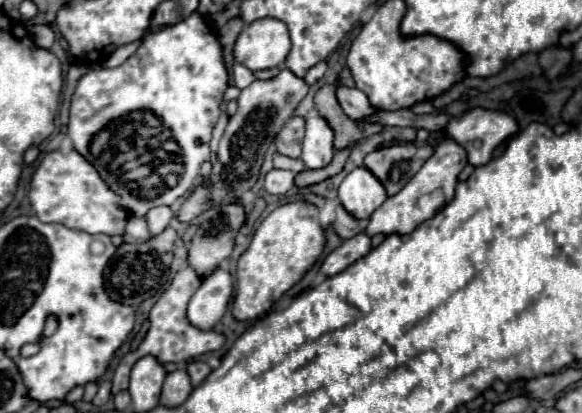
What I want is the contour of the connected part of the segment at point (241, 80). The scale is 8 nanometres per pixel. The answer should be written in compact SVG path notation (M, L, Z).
M235 61L235 65L233 65L233 79L235 79L235 85L237 85L239 89L245 89L247 85L251 85L251 83L255 81L255 75L253 75L251 69L247 69L245 65L239 65L239 63Z

